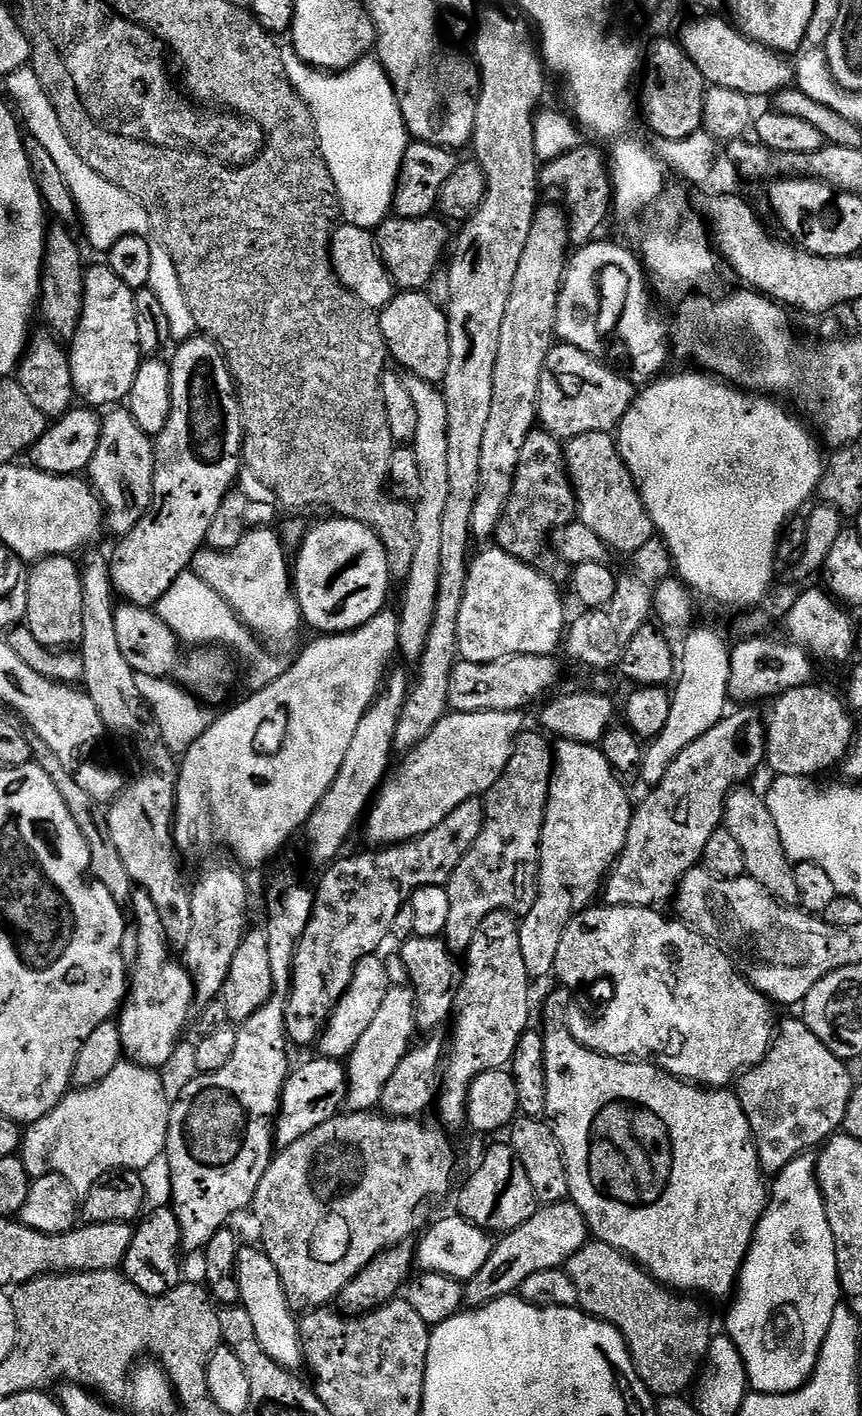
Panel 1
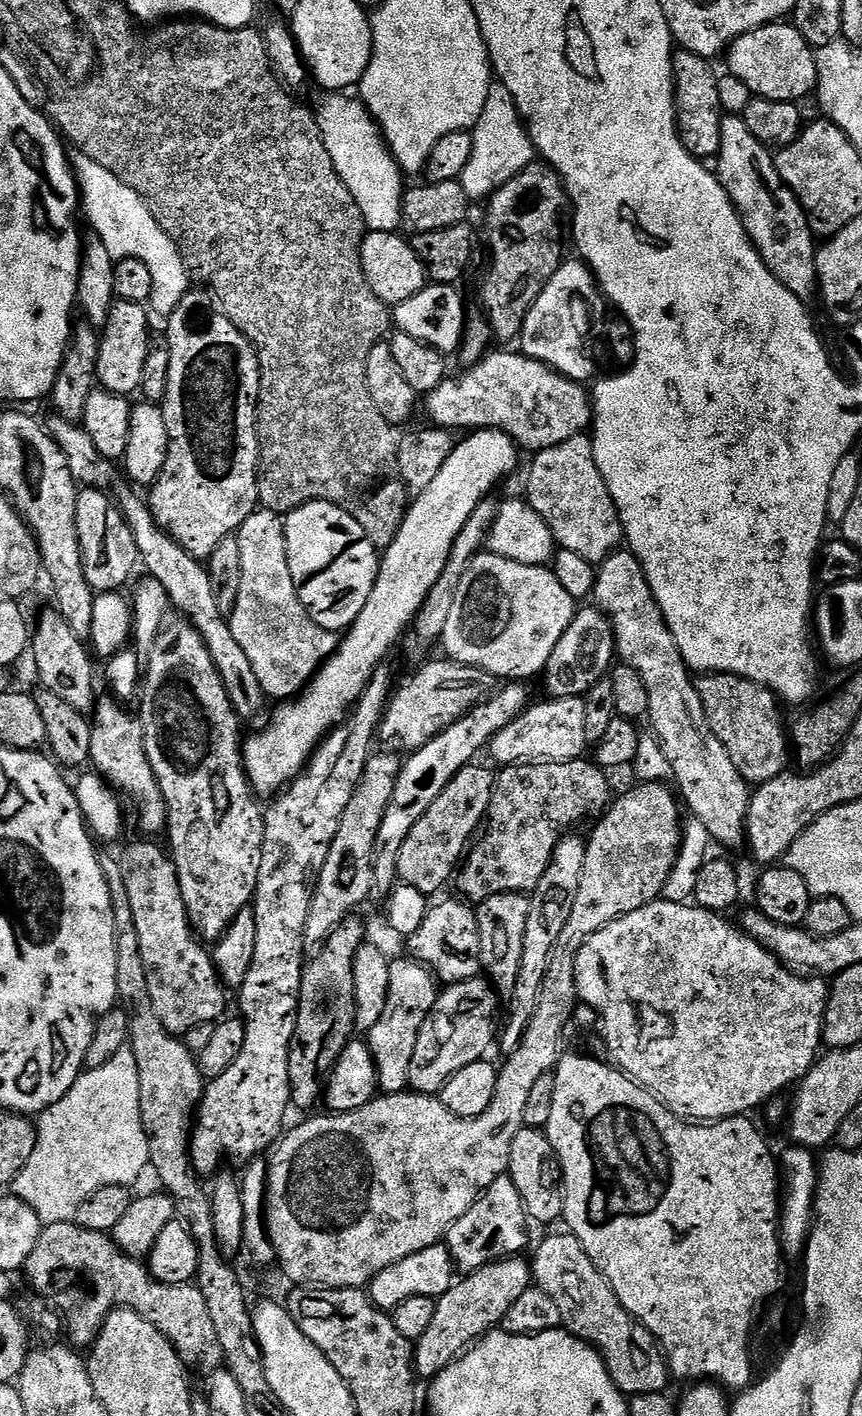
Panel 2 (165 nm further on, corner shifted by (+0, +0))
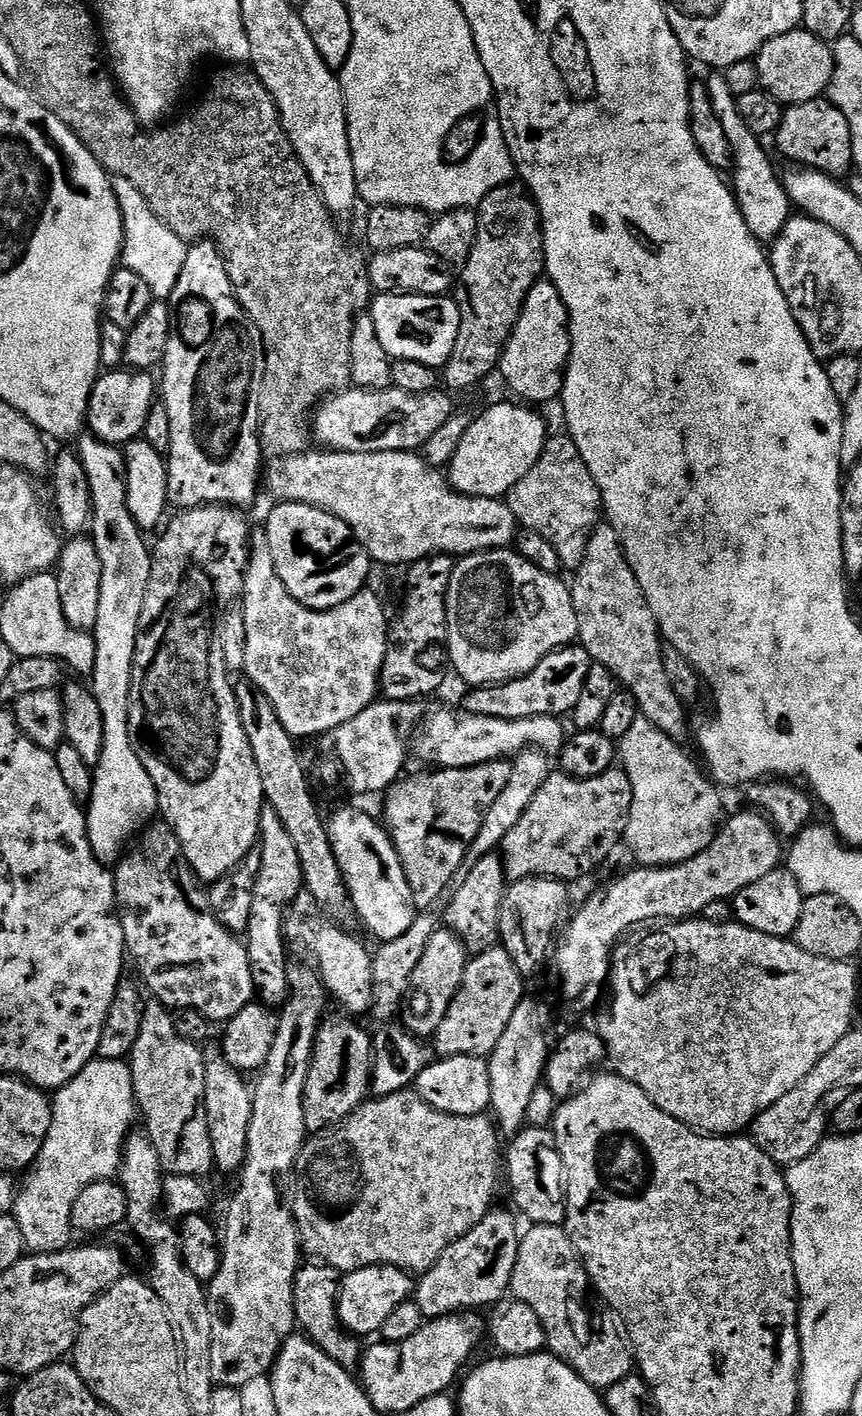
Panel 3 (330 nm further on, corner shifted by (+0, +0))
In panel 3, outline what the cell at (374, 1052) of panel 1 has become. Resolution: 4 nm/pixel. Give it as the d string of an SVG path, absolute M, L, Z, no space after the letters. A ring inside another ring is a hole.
M437 930L430 942L426 942L426 950L414 969L410 991L402 1008L402 1023L412 1035L428 1038L436 1033L442 1018L446 1018L446 1010L462 982L469 959L468 949L453 932Z

